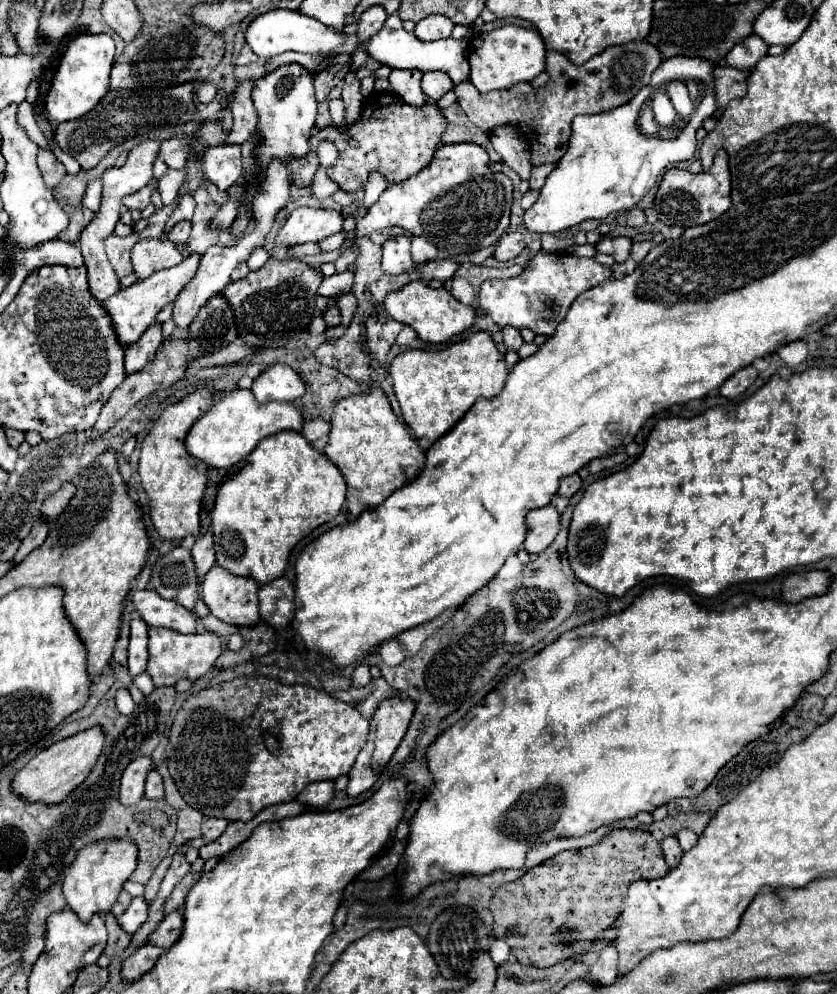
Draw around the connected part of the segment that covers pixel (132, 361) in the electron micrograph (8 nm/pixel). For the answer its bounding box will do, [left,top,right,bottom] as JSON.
[124,325,164,375]

